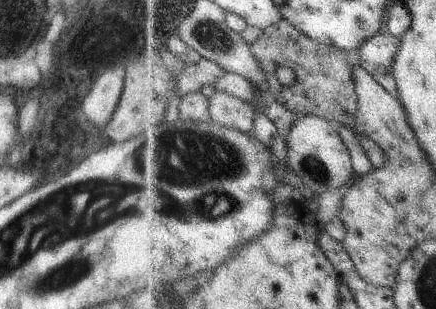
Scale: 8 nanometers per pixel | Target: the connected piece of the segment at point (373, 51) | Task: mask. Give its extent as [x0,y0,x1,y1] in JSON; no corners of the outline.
[359,31,402,99]

